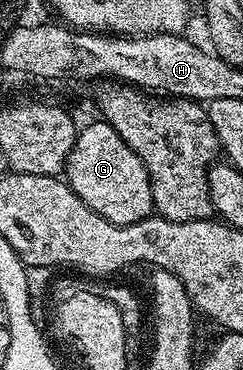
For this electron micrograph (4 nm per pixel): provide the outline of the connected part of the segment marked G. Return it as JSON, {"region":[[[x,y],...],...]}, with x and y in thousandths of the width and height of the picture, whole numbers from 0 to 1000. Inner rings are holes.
{"region":[[[432,327],[370,332],[305,370],[288,419],[272,430],[263,489],[412,586],[477,608],[543,608],[580,592],[621,589],[634,570],[626,500],[576,424]]]}

